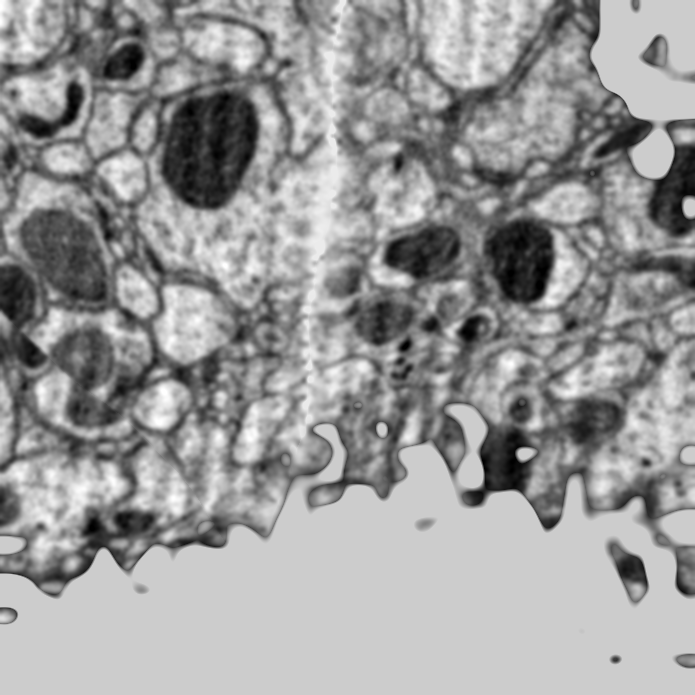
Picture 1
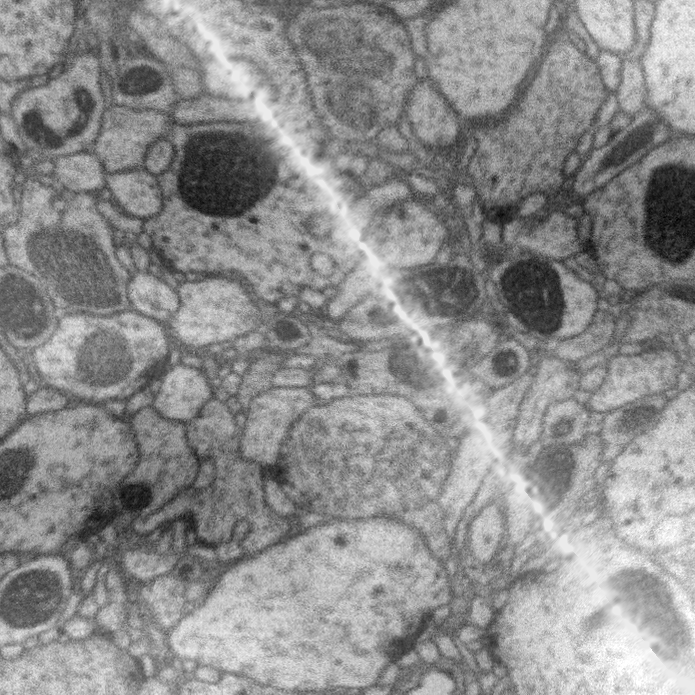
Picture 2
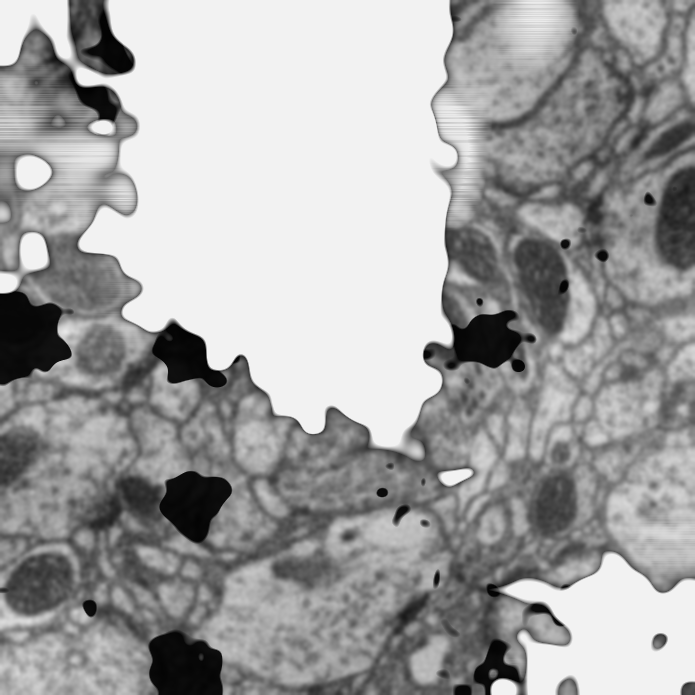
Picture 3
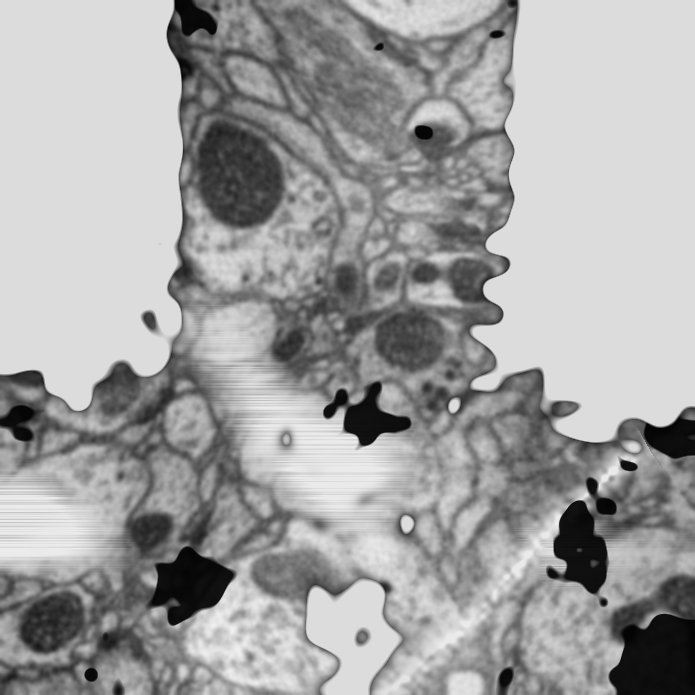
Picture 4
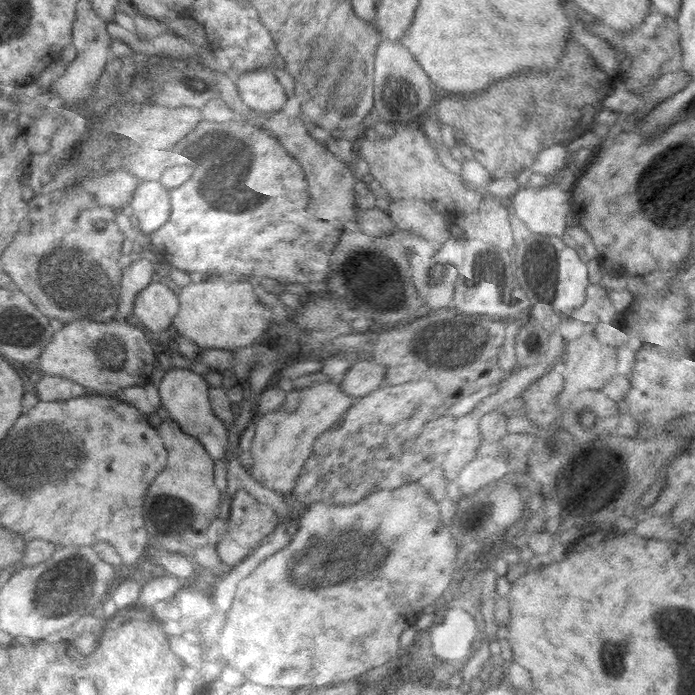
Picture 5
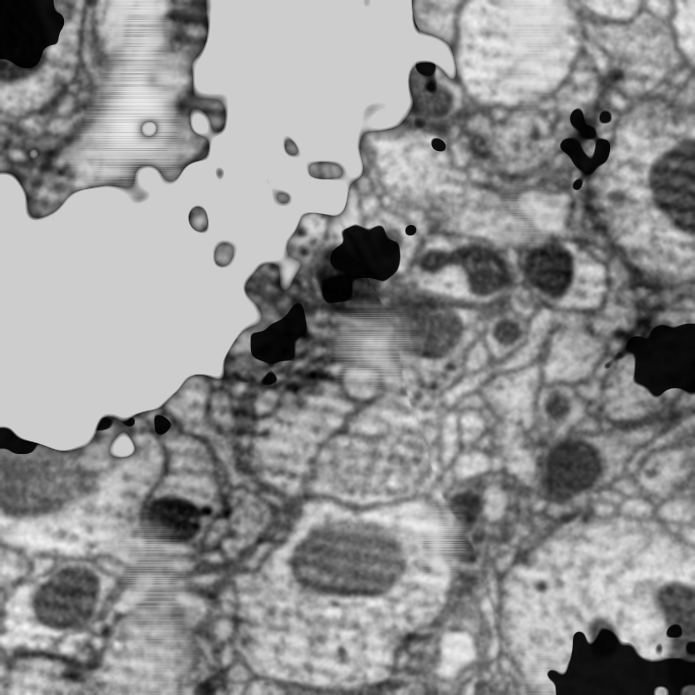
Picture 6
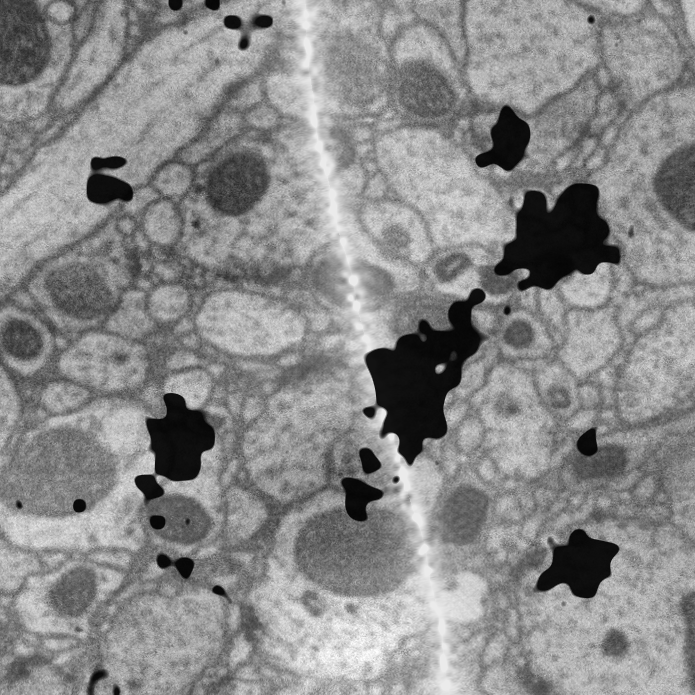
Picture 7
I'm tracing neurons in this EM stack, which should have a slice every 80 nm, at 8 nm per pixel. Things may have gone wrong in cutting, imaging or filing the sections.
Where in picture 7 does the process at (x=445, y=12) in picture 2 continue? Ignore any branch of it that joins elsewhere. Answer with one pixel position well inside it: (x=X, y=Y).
(x=529, y=43)

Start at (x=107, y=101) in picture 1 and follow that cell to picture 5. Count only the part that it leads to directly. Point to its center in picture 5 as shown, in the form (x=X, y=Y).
(x=141, y=128)

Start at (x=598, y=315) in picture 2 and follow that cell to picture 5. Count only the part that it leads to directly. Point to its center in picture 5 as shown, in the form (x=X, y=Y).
(x=597, y=310)

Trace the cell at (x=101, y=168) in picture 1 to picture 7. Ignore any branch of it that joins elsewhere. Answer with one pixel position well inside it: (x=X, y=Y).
(x=162, y=222)

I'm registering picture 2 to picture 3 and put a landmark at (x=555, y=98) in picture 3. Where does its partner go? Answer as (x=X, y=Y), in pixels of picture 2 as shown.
(x=536, y=87)

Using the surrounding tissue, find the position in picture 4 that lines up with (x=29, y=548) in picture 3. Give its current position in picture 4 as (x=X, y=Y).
(x=35, y=591)

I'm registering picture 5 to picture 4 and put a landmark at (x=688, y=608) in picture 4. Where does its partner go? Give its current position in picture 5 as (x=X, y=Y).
(x=670, y=639)

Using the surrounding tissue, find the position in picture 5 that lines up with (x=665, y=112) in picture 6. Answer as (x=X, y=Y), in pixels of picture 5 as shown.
(x=666, y=112)

